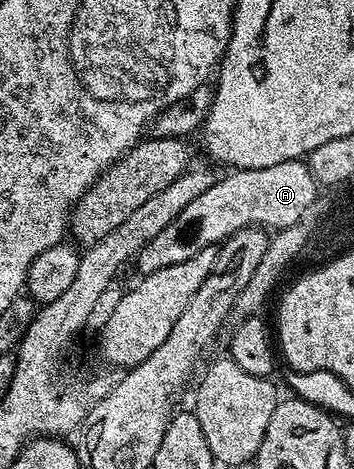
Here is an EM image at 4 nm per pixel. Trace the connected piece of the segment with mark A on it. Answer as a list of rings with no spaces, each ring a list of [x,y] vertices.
[[[302,159],[276,163],[272,167],[238,167],[227,173],[230,173],[227,177],[219,176],[217,183],[208,187],[200,199],[192,199],[192,203],[188,203],[188,207],[184,207],[184,211],[180,211],[180,215],[176,215],[176,219],[164,227],[164,231],[159,231],[154,238],[148,239],[148,243],[144,243],[136,258],[139,274],[164,271],[164,267],[172,267],[172,263],[184,263],[184,259],[192,259],[196,251],[204,247],[217,247],[241,229],[261,227],[267,231],[277,231],[292,227],[292,223],[296,223],[296,219],[300,219],[304,210],[320,195],[319,183],[312,175],[309,164]]]

